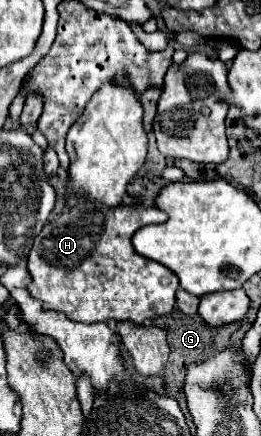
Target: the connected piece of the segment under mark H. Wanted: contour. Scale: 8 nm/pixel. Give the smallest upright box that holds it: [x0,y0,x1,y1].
[28,201,178,323]

